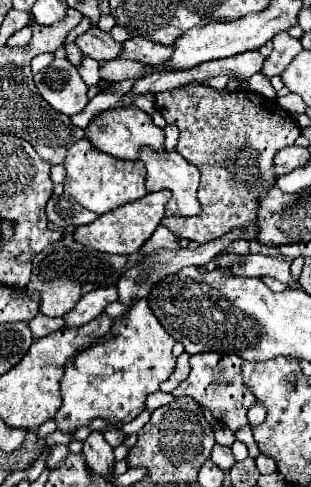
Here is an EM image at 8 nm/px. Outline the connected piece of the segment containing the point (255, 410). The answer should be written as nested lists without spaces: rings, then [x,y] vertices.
[[[261,402],[253,404],[253,406],[249,408],[249,412],[247,412],[247,418],[249,418],[249,424],[251,424],[251,426],[261,424],[261,420],[265,418],[265,406],[263,406]]]

